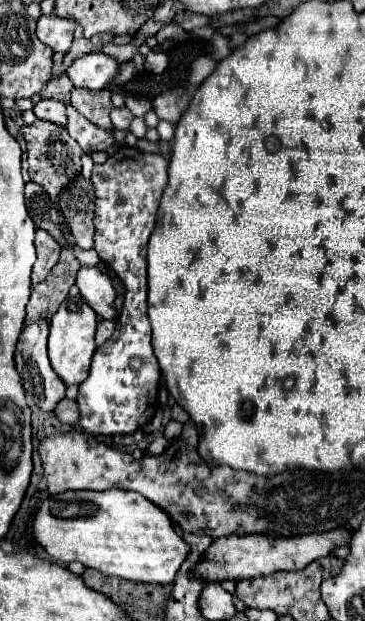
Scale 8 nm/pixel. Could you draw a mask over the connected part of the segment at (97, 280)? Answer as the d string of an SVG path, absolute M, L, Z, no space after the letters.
M83 266L77 274L77 288L83 298L87 298L89 306L103 318L103 320L115 320L117 312L113 308L115 302L115 290L111 286L111 280L107 274L99 272L97 268Z

